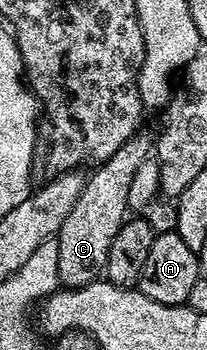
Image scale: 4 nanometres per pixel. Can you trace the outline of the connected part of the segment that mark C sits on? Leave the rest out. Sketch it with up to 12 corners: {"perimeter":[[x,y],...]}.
{"perimeter":[[141,130],[91,169],[54,237],[64,288],[104,276],[153,152]]}

